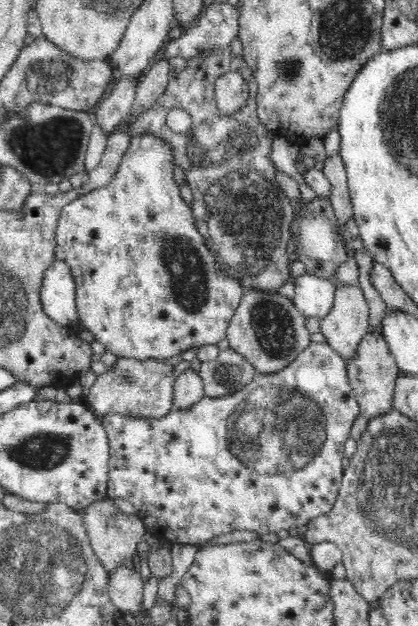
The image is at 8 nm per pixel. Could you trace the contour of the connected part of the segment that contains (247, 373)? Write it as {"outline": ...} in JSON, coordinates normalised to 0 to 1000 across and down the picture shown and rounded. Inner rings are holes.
{"outline":[[[548,556],[526,561],[514,577],[481,580],[474,599],[486,610],[488,634],[514,637],[577,625],[615,597],[593,577]]]}

